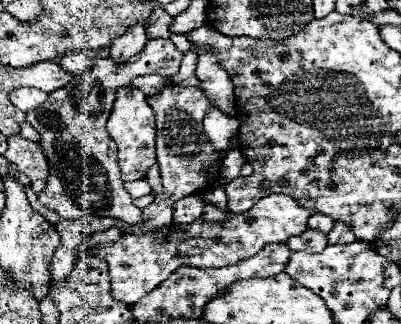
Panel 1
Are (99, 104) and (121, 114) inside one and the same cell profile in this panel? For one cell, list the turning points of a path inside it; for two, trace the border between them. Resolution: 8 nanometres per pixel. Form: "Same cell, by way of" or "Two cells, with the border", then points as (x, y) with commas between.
Two cells, with the border (125, 183), (122, 180), (118, 164), (117, 144), (108, 134), (106, 124), (116, 99), (116, 90), (131, 85)

